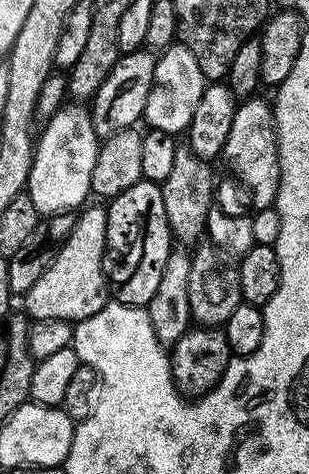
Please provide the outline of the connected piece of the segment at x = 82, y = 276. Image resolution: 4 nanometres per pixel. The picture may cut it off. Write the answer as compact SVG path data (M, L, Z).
M88 204L75 217L73 231L55 250L49 267L41 271L41 279L37 279L37 283L33 283L33 287L29 287L29 291L22 294L21 301L24 305L22 308L31 321L65 319L78 323L97 315L97 311L103 309L105 304L103 253L107 250L107 211L102 204L90 205Z

